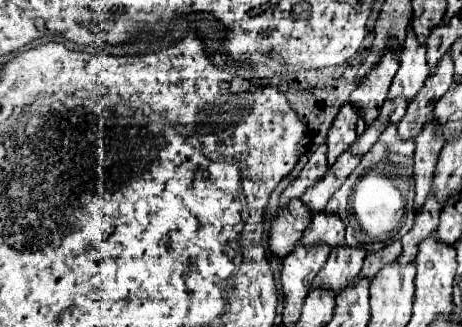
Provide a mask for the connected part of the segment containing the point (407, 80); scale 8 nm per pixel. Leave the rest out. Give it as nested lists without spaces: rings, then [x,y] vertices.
[[[409,26],[401,54],[401,66],[389,88],[389,98],[403,96],[407,100],[413,100],[427,76],[429,76],[429,64],[425,60],[425,44],[417,40],[413,26]]]

